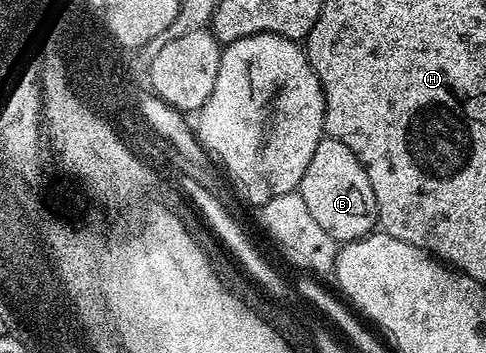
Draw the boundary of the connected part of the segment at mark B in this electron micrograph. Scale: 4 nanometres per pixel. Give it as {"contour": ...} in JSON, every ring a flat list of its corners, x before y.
{"contour":[[324,137,318,142,312,161,308,161,308,169,304,169,300,192,313,220,339,244,365,239,378,227,376,197,368,173,360,165,356,153,340,141]]}

